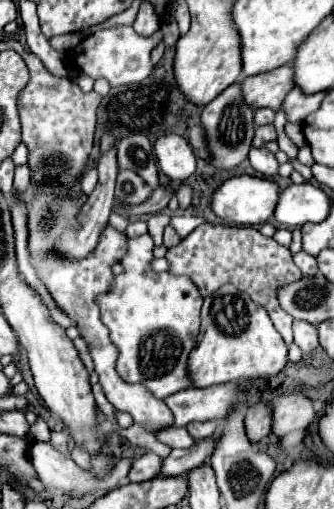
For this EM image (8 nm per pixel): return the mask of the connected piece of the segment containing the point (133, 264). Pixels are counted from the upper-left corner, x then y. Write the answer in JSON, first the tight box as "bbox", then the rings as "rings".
{"bbox":[97,234,203,400],"rings":[[[143,234],[139,238],[129,238],[127,254],[121,258],[123,272],[115,276],[109,292],[97,296],[97,306],[101,310],[101,322],[109,328],[111,342],[119,348],[119,358],[117,358],[119,376],[129,384],[141,382],[155,398],[165,400],[169,394],[175,394],[191,386],[191,380],[187,378],[187,358],[197,344],[199,312],[203,306],[203,298],[197,286],[189,282],[189,278],[175,276],[169,272],[155,272],[151,262],[153,262],[151,236]]]}

